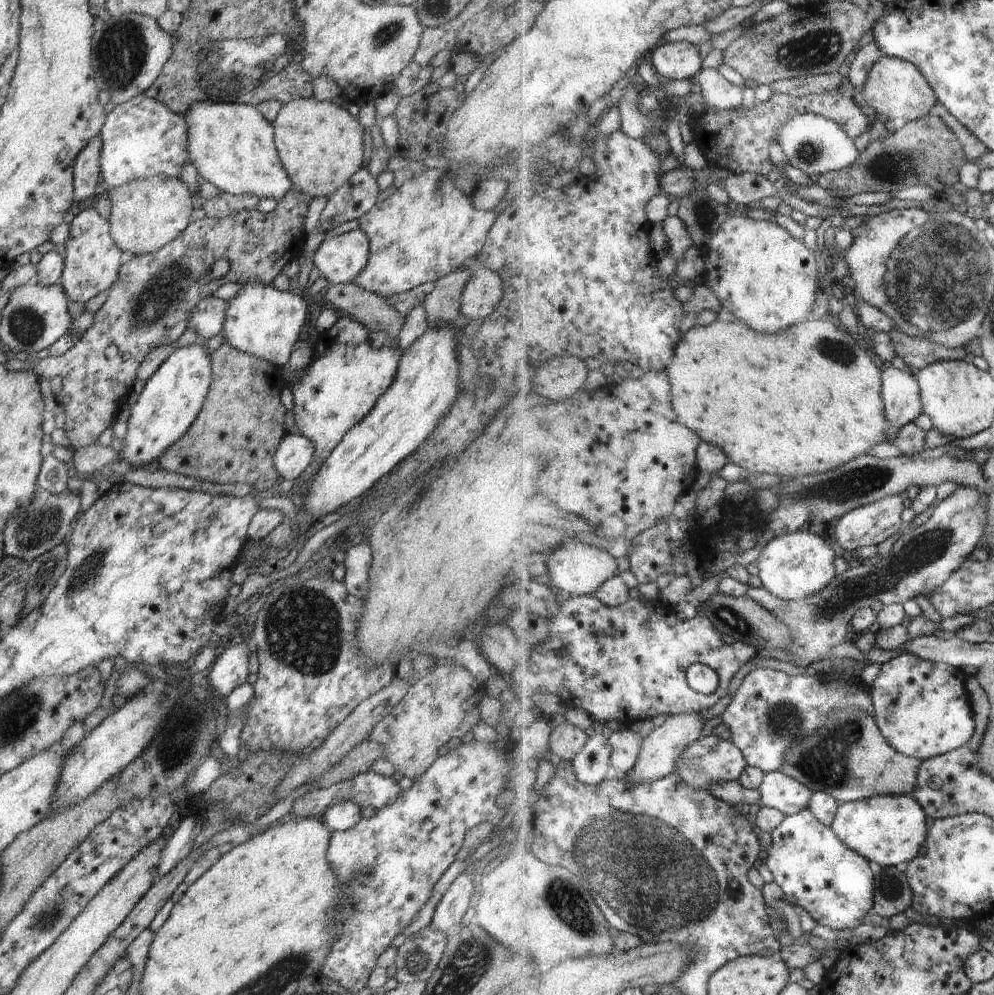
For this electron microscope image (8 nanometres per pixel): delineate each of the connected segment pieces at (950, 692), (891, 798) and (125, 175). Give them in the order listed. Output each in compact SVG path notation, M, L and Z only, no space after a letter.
M912 652L900 654L883 664L882 671L870 688L876 720L892 746L911 757L926 761L965 747L977 729L975 708L964 671L946 662L924 660Z
M880 795L870 799L841 803L838 816L832 824L834 832L848 845L871 862L877 862L882 867L895 867L902 862L911 863L922 852L931 831L928 813L913 795Z
M145 93L116 105L106 115L99 137L102 140L100 172L109 189L160 174L178 178L184 164L190 163L189 126L186 126L184 115L172 112L163 102L148 98Z

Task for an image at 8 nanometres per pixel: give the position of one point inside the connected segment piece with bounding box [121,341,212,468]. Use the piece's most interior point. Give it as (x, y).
(171, 399)

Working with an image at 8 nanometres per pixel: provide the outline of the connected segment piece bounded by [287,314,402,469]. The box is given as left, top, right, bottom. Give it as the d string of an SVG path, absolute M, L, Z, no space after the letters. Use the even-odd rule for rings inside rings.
M340 314L337 322L316 339L312 347L312 362L307 366L306 372L296 382L287 385L293 394L294 425L302 436L315 443L313 469L328 458L339 440L374 408L375 402L394 382L402 352L397 346L391 346L389 343L379 349L370 347L368 334L368 329L360 322Z

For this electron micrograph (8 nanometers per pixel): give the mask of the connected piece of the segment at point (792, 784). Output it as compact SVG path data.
M784 771L769 772L762 786L763 805L794 815L809 808L814 791L800 780L788 776Z

